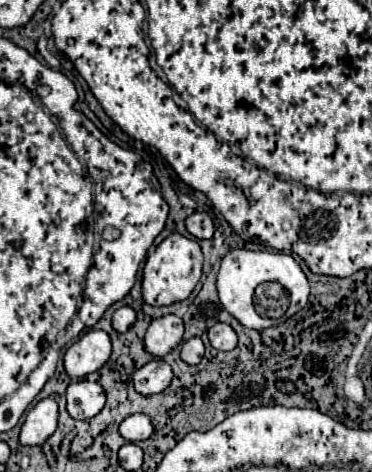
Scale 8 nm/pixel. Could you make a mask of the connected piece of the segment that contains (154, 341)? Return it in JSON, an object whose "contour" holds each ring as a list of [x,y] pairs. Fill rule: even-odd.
{"contour":[[[164,315],[158,319],[152,319],[148,331],[146,331],[146,351],[154,357],[164,357],[170,353],[184,335],[184,323],[176,315]]]}

